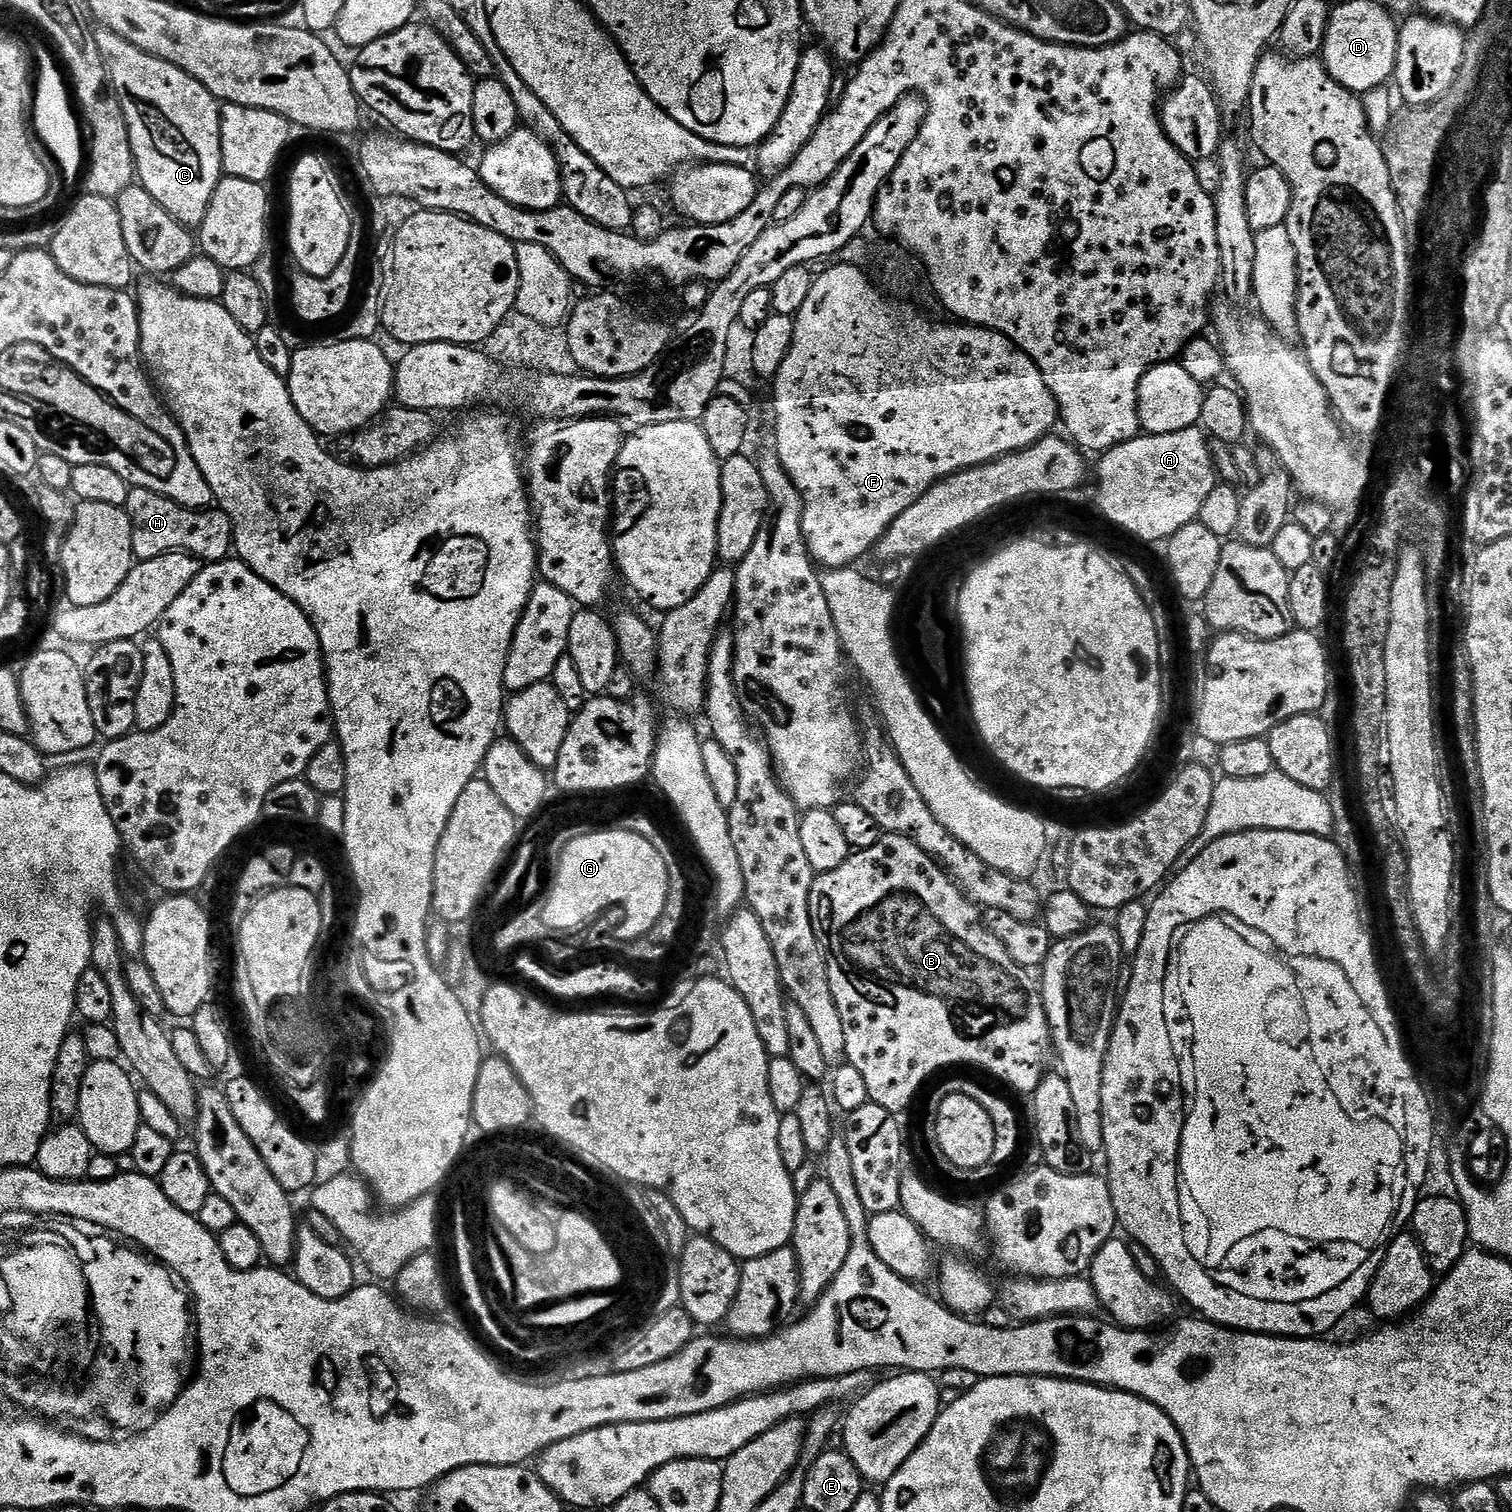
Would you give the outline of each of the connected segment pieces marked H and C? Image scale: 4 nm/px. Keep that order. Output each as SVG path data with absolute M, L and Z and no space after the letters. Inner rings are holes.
M128 489L126 511L132 523L132 554L137 561L167 552L189 552L202 562L229 559L234 548L234 525L219 507L187 508L154 490Z
M100 30L96 32L96 41L98 42L98 50L102 50L102 58L108 67L108 77L112 83L112 89L116 92L118 102L122 102L122 114L126 114L126 130L130 130L130 146L136 159L138 183L148 191L150 198L154 198L154 202L158 202L158 206L162 206L162 210L169 212L174 219L185 224L189 230L199 229L200 224L206 218L206 210L210 206L210 198L214 198L214 190L220 185L222 173L224 172L222 150L220 149L221 105L216 97L210 94L210 90L206 90L206 86L202 86L202 82L198 82L193 76L186 74L186 70L182 70L178 66L174 66L146 50L142 50L126 38L122 38L118 34L107 30Z

